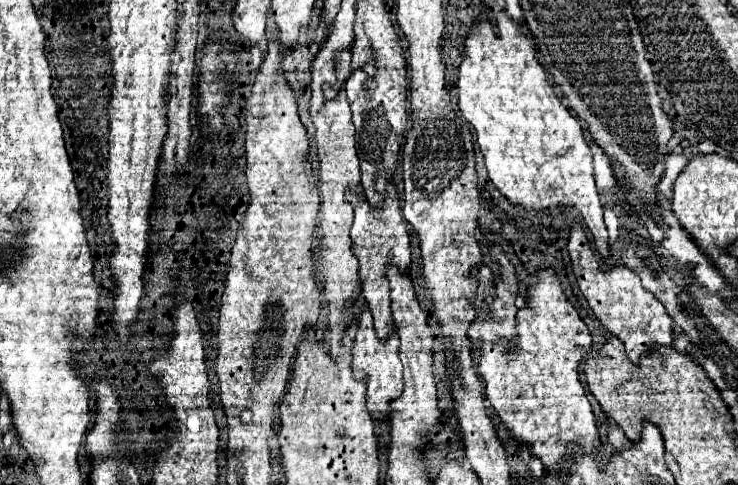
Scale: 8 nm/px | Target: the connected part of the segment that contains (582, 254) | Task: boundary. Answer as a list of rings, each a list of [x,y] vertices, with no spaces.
[[[575,224],[571,230],[567,250],[573,262],[573,274],[577,278],[581,294],[589,302],[595,318],[607,328],[607,332],[625,344],[627,356],[633,364],[639,364],[639,358],[651,352],[655,346],[673,346],[671,316],[667,314],[663,304],[641,286],[641,280],[633,270],[625,266],[617,266],[611,270],[601,268],[599,260],[591,250],[587,234],[579,224]]]

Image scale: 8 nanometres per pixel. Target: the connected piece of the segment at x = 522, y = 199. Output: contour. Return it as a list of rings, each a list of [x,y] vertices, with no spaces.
[[[505,12],[497,14],[495,24],[489,22],[487,14],[471,28],[471,34],[465,42],[465,58],[459,68],[459,110],[471,122],[477,134],[479,150],[485,158],[489,180],[495,188],[515,206],[541,212],[547,208],[577,208],[581,218],[585,220],[589,232],[595,238],[597,252],[603,258],[609,258],[607,244],[607,228],[603,222],[603,206],[599,202],[599,194],[593,180],[593,156],[583,138],[583,130],[573,118],[573,114],[561,104],[555,88],[547,80],[545,68],[535,58],[535,48],[531,36],[519,32],[517,22],[513,22]]]

